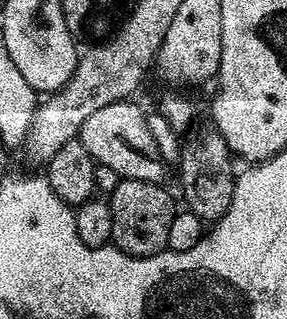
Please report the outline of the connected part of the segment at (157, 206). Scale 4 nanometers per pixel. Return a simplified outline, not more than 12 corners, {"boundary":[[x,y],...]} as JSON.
{"boundary":[[165,186],[108,193],[112,243],[128,256],[169,248],[179,208]]}

